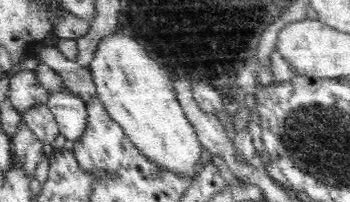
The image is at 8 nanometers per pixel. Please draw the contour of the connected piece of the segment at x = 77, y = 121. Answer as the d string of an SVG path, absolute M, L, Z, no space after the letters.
M68 90L51 93L48 107L57 121L65 140L76 141L83 136L88 120L86 102Z

